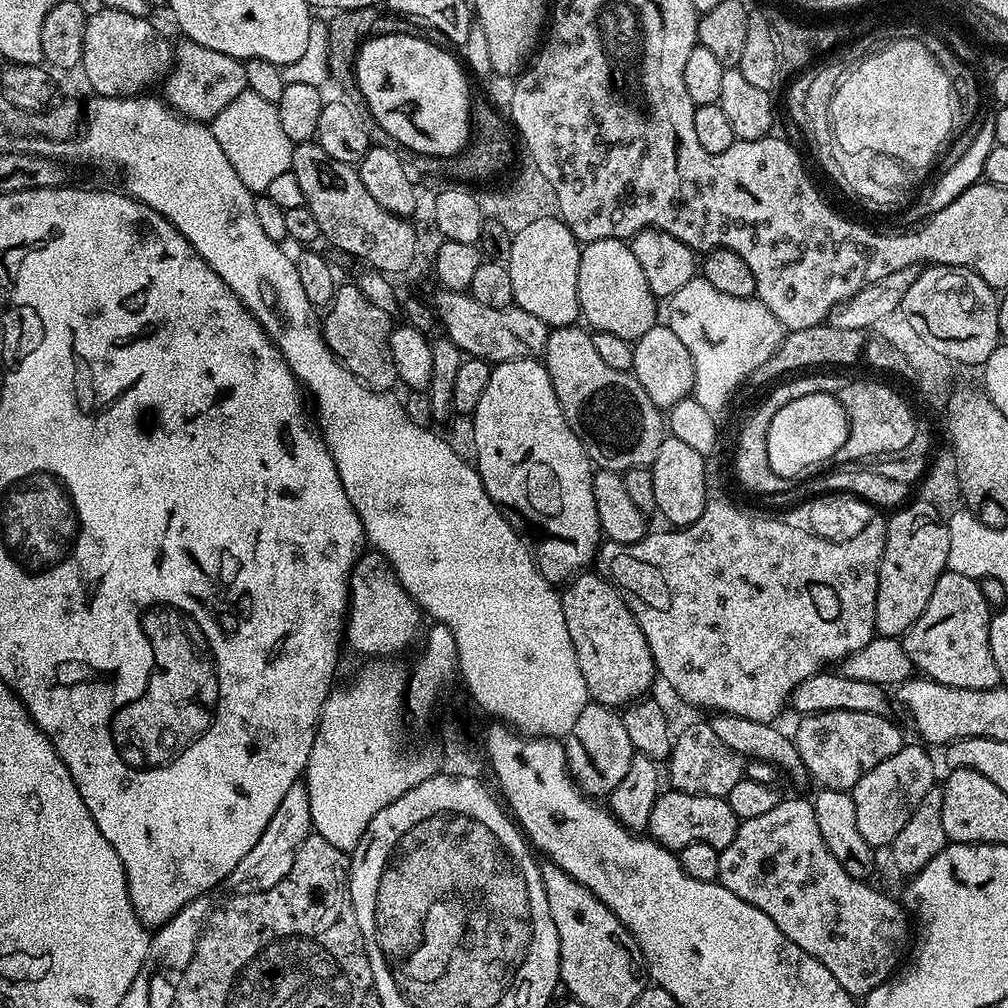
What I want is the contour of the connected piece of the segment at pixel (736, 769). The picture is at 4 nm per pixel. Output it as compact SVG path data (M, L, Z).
M711 723L688 724L675 733L672 755L666 761L666 772L672 775L673 789L681 792L701 792L707 796L727 797L739 780L745 779L745 757L739 756L714 734Z

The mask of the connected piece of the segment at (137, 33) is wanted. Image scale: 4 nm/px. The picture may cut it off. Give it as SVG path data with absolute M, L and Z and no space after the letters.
M98 8L95 9L95 13L91 13L88 16L87 24L86 24L86 33L83 35L83 58L81 60L81 73L84 72L84 76L92 88L92 92L95 95L102 97L126 97L126 96L134 96L147 91L148 88L152 84L161 83L167 75L170 73L174 66L175 61L175 51L173 45L169 44L169 42L154 28L153 24L150 23L150 20L147 17L142 17L138 15L132 15L123 13L122 10L110 10L109 8Z

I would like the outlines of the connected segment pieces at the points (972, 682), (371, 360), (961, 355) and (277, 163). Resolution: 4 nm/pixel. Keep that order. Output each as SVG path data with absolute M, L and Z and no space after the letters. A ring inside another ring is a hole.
M945 571L938 578L938 582L934 582L934 594L930 594L930 602L926 602L926 610L922 610L922 614L918 614L918 622L914 622L908 627L907 632L902 637L904 653L910 658L913 669L917 673L923 674L927 679L934 682L942 682L942 686L954 686L962 690L990 690L1000 684L1000 675L998 668L994 666L994 654L990 654L990 611L989 602L983 596L980 589L979 580L971 580L966 578L966 574L954 574ZM968 636L968 652L972 654L956 654L960 652L960 638ZM970 656L970 660L980 660L978 666L972 668L962 668L962 662L958 662L958 658Z
M350 282L350 284L341 283L337 287L336 293L332 295L332 303L327 305L325 312L328 313L323 313L322 316L324 340L330 346L330 350L335 354L336 359L343 364L346 371L356 377L364 387L371 388L374 392L388 392L392 390L392 387L397 387L394 354L390 354L390 334L394 327L393 317L386 315L382 310L378 310L378 306L374 306L362 294L356 282Z
M938 264L921 271L910 290L906 290L898 312L931 349L938 350L948 361L961 366L982 366L1002 343L999 309L997 289L991 288L978 273L968 268Z
M245 90L210 121L214 138L218 138L218 146L230 158L230 166L242 178L242 186L246 186L253 194L267 193L273 178L278 174L286 174L292 167L292 140L286 138L282 130L282 121L278 118L275 103L265 100L261 95Z

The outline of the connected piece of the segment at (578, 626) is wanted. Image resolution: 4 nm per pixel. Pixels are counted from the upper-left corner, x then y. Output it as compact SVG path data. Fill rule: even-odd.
M584 570L571 577L566 587L568 589L560 592L562 614L566 614L566 630L570 630L570 642L574 642L574 654L578 654L578 666L582 669L582 678L586 678L589 697L595 703L615 709L641 699L647 693L644 691L651 686L652 679L657 679L658 673L654 658L650 654L650 646L646 642L646 634L642 634L634 614L620 597L620 592L611 580L592 570Z

